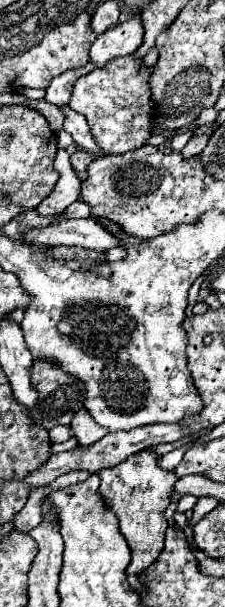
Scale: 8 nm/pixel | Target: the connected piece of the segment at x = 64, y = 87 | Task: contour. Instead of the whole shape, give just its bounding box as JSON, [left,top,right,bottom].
[45,60,97,106]

